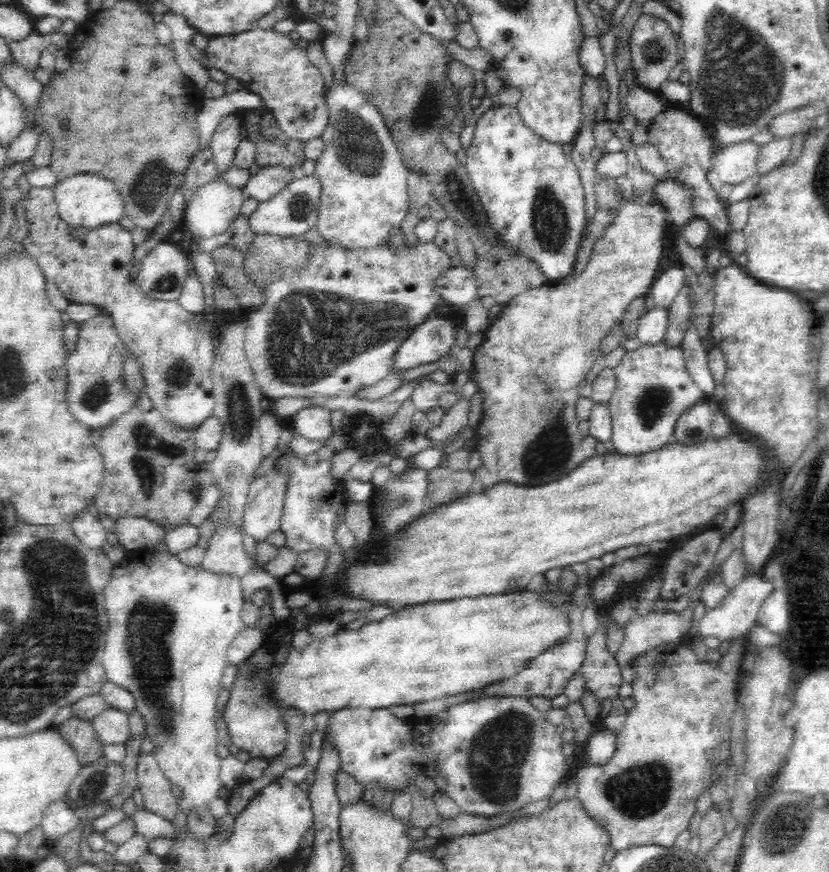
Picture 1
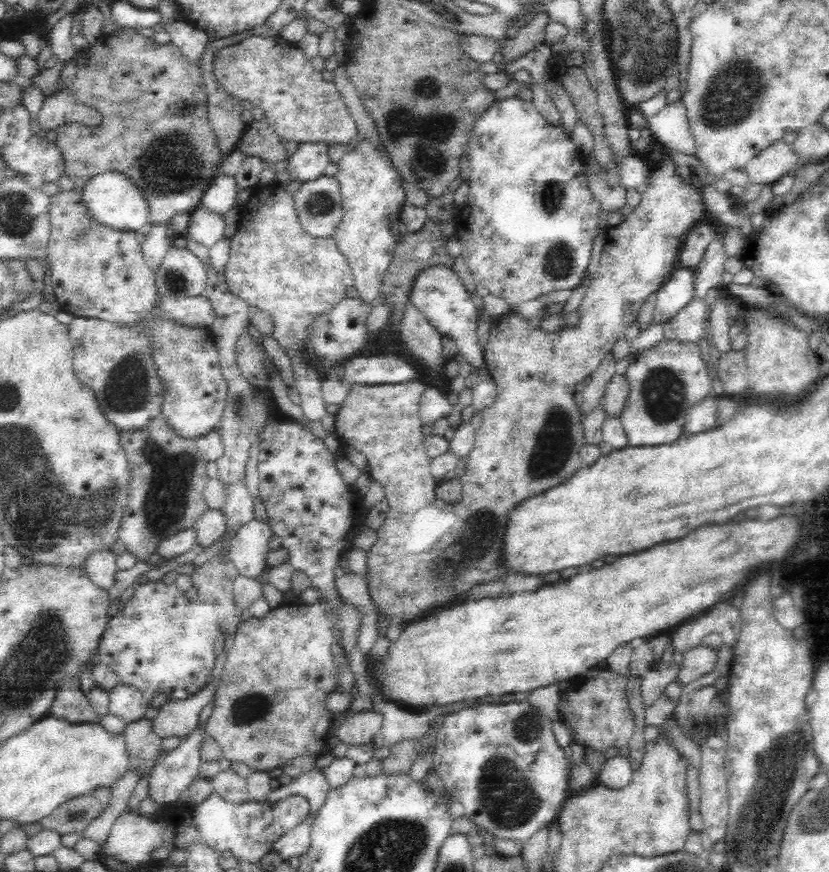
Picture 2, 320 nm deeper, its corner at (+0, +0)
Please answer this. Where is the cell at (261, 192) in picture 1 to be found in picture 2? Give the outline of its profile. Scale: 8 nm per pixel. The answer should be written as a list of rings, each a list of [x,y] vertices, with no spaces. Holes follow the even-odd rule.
[[[300,143],[299,148],[290,154],[285,160],[288,172],[288,178],[294,183],[304,184],[311,180],[316,180],[319,176],[325,174],[324,169],[329,163],[327,145],[322,143]]]

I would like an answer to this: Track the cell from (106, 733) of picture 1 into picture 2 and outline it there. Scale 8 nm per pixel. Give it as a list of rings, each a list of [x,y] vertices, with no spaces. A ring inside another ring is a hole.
[[[119,684],[109,693],[108,714],[116,715],[127,725],[144,719],[149,697],[134,688]]]

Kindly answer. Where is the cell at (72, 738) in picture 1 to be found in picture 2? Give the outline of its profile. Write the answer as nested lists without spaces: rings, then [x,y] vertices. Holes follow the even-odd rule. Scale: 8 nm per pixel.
[[[76,682],[60,684],[50,716],[74,724],[100,724],[101,721]]]

